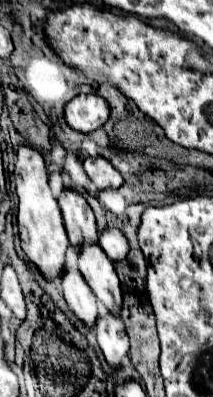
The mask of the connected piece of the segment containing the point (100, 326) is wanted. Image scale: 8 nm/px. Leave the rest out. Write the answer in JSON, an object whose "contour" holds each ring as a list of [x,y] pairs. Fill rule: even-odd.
{"contour":[[[103,313],[97,321],[95,335],[107,365],[113,371],[119,371],[123,367],[123,361],[129,357],[129,339],[121,319],[117,315],[113,317],[111,313]]]}

